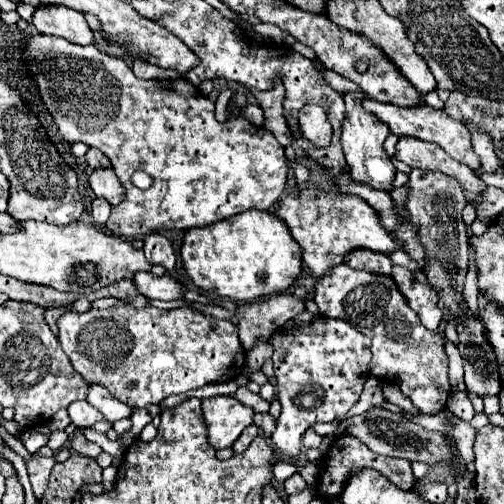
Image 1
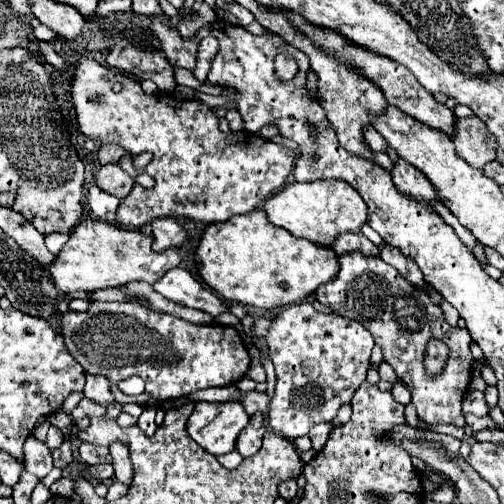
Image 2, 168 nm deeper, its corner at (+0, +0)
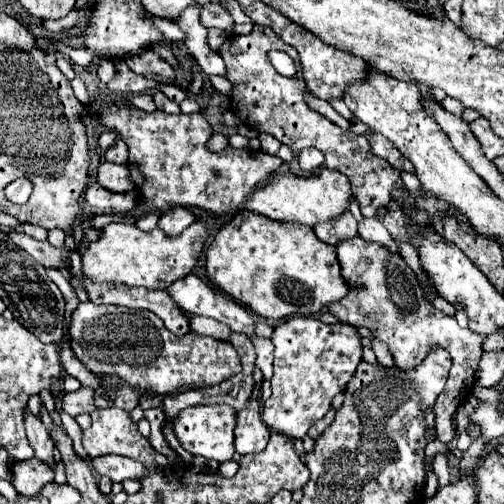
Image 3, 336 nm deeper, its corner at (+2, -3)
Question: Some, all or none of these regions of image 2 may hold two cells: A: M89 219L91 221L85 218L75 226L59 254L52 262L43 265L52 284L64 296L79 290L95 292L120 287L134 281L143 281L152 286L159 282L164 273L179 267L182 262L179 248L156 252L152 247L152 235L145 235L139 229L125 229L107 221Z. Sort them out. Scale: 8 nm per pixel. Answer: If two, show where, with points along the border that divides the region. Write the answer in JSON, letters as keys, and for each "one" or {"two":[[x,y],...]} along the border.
{"A":"one"}

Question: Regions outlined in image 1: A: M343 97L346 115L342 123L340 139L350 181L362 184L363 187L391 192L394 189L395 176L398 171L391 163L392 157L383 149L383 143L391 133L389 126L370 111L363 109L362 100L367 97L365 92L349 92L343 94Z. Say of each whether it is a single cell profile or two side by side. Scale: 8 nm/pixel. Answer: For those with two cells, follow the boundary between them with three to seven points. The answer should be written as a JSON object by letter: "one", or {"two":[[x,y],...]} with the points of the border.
{"A":"one"}

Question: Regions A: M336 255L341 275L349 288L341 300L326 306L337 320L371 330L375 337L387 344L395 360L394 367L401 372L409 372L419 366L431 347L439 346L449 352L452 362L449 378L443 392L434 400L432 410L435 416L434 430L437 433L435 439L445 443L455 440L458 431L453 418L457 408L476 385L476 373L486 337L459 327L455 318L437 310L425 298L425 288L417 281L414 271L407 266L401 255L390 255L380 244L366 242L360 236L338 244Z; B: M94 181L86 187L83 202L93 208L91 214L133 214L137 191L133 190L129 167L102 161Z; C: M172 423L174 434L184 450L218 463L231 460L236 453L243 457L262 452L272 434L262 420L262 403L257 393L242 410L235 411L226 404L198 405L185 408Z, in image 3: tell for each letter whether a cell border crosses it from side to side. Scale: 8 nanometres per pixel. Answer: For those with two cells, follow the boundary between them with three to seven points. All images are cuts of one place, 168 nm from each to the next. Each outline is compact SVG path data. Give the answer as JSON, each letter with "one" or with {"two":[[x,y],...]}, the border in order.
{"A":"one","B":{"two":[[94,181],[102,187],[118,193],[132,190]]},"C":{"two":[[236,411],[236,425],[233,431],[233,445],[236,452]]}}

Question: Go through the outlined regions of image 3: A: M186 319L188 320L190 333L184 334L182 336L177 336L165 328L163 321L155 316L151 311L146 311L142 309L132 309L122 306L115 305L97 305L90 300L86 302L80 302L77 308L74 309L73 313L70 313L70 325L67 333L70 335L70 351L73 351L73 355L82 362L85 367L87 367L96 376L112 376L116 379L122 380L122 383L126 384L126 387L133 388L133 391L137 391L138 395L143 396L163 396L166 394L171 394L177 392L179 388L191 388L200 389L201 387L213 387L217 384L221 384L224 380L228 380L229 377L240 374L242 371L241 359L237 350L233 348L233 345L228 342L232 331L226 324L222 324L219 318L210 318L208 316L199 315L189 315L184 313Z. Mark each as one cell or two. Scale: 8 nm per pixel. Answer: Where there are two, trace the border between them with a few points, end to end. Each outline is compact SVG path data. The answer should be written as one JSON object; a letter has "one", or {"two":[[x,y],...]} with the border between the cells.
{"A":{"two":[[190,333],[210,335],[216,339],[227,341]]}}

